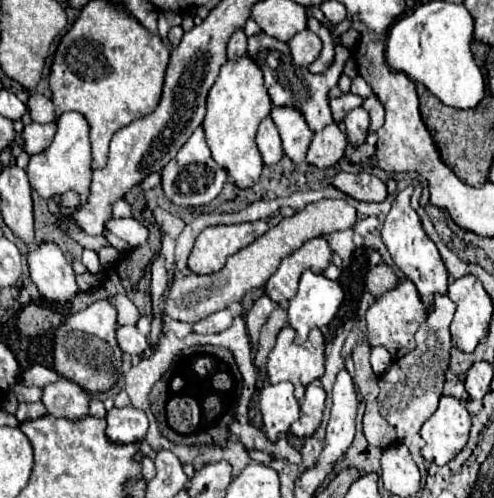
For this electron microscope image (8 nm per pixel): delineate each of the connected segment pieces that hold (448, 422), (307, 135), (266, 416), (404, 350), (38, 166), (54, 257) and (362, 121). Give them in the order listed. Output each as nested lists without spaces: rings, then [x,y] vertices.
[[[442,396],[438,410],[422,426],[422,438],[426,442],[422,456],[428,462],[444,466],[462,450],[462,446],[466,446],[468,434],[470,414],[462,400]]]
[[[274,106],[270,118],[278,126],[284,154],[296,164],[304,162],[306,152],[308,152],[308,144],[314,136],[314,132],[308,128],[304,116],[294,108],[276,108]]]
[[[278,382],[264,386],[260,392],[260,410],[266,428],[266,436],[274,442],[280,434],[286,434],[290,426],[300,418],[300,404],[294,398],[292,382]]]
[[[404,278],[404,282],[400,282],[394,290],[388,290],[386,294],[382,294],[366,312],[366,322],[368,322],[368,342],[370,346],[384,346],[394,360],[406,356],[410,350],[414,350],[414,332],[418,330],[418,326],[426,320],[428,312],[426,306],[422,304],[416,286]]]
[[[64,112],[58,116],[56,120],[56,136],[52,140],[52,144],[40,152],[34,154],[30,158],[30,164],[26,168],[26,174],[30,178],[30,186],[42,196],[42,198],[50,198],[54,196],[56,202],[60,202],[60,196],[66,190],[76,190],[80,194],[82,204],[88,198],[88,186],[92,182],[92,170],[90,170],[90,124],[86,122],[86,118],[78,112]]]
[[[52,242],[28,252],[28,270],[38,292],[48,302],[64,304],[78,294],[76,274],[62,250]]]
[[[354,108],[344,118],[346,124],[346,136],[350,142],[360,146],[366,140],[366,128],[368,128],[368,112],[364,108]]]

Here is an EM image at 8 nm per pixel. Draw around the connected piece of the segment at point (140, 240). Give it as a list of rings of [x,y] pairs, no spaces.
[[[118,218],[108,222],[108,230],[132,246],[140,246],[148,240],[148,228],[136,218]]]

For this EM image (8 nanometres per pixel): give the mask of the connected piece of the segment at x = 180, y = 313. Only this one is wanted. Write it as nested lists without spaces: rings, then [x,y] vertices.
[[[320,200],[320,202],[308,204],[304,210],[298,210],[294,216],[284,218],[280,224],[276,224],[266,234],[256,238],[250,246],[246,246],[240,252],[236,252],[234,256],[230,256],[226,266],[220,272],[208,274],[208,276],[188,274],[188,276],[178,278],[166,298],[164,314],[170,316],[172,320],[182,320],[182,322],[194,324],[194,322],[206,318],[208,314],[222,310],[236,300],[242,300],[242,296],[248,290],[262,288],[266,284],[266,280],[276,272],[280,260],[288,254],[292,254],[296,248],[300,248],[306,240],[316,238],[316,236],[326,236],[336,230],[348,230],[354,226],[354,222],[356,222],[356,210],[346,200]]]

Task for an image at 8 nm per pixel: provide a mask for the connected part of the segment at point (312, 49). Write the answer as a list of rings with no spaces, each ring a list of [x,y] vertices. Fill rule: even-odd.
[[[304,28],[288,42],[288,46],[296,66],[310,66],[322,50],[322,40],[314,32]]]

